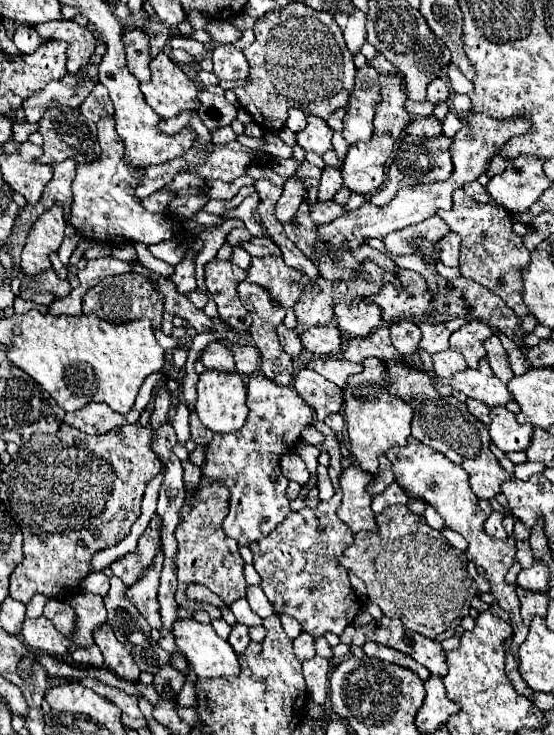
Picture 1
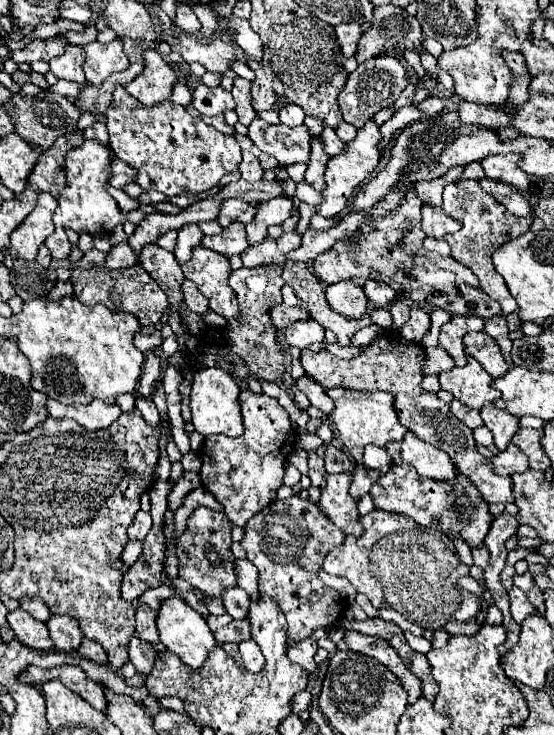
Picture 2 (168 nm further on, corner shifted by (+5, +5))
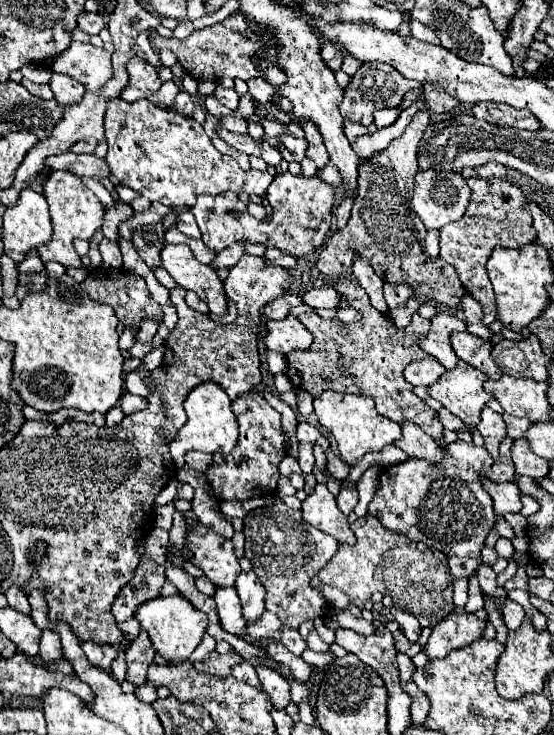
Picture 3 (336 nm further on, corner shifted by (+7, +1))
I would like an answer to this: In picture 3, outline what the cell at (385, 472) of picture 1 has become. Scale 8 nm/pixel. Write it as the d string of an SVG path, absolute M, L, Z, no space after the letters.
M342 489L336 497L336 503L338 503L338 509L344 513L344 515L350 515L350 511L354 509L354 505L358 503L358 491L352 491L352 489Z

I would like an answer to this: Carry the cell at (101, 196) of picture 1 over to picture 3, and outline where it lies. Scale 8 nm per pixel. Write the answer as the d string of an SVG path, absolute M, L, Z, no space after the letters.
M54 171L44 181L44 197L48 201L50 219L52 219L52 239L40 247L36 247L40 259L58 261L64 267L82 267L80 255L74 249L74 239L92 239L96 229L102 225L102 203L98 197L82 183L82 179L68 171Z

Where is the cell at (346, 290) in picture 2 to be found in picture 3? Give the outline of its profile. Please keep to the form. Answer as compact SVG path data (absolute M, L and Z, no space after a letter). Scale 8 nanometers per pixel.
M310 287L302 293L302 301L312 309L338 309L342 307L342 297L334 287Z

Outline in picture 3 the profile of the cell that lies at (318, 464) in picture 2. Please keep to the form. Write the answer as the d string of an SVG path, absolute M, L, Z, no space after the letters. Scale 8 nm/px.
M300 443L298 451L300 451L300 457L298 457L298 463L300 463L300 469L304 475L312 473L314 469L314 455L312 455L312 443Z

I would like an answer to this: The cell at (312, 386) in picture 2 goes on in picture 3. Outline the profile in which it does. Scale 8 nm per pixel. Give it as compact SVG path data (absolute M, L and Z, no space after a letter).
M298 389L298 391L296 391L296 397L298 397L298 413L300 413L302 417L308 417L308 415L314 411L314 407L312 407L312 395L310 395L308 391Z

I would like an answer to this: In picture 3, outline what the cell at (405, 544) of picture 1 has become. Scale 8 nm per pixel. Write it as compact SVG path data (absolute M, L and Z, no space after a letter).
M372 515L356 519L350 529L356 535L356 545L338 547L338 553L318 573L318 579L324 585L338 587L360 609L364 609L364 601L370 599L376 591L390 595L394 607L418 617L420 629L434 627L454 611L452 577L446 567L446 557L440 551L384 529L380 519Z

